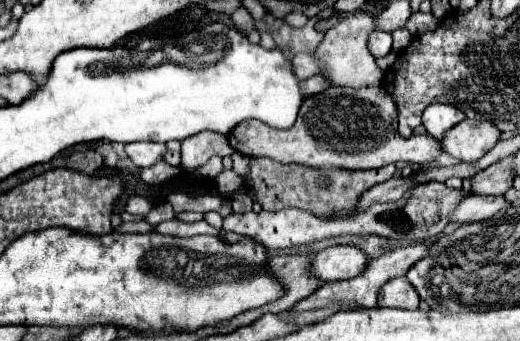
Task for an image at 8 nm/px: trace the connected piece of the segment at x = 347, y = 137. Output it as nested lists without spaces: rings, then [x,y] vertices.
[[[329,86],[323,92],[305,98],[295,126],[287,130],[271,128],[259,120],[245,120],[229,132],[229,144],[245,156],[267,156],[283,164],[307,164],[315,168],[335,166],[345,170],[383,168],[393,162],[431,164],[443,152],[441,142],[427,132],[403,138],[397,132],[397,106],[381,88],[343,88]]]

